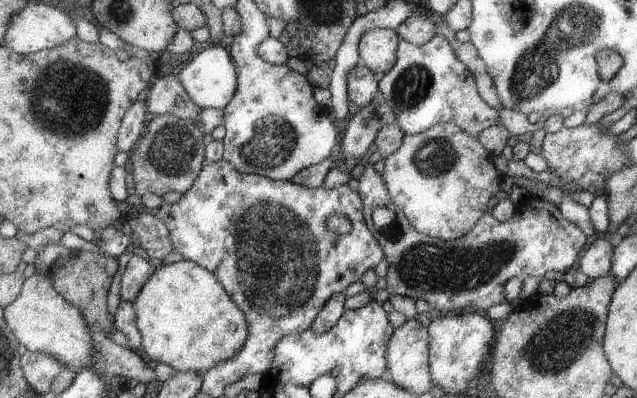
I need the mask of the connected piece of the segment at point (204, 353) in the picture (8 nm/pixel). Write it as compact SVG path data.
M190 260L164 264L148 279L142 293L134 302L136 315L138 315L138 327L142 333L142 347L150 359L158 364L170 365L177 372L198 373L206 375L210 369L220 365L222 361L228 361L244 349L250 337L251 326L248 325L247 315L232 299L231 294L224 289L219 278L211 270Z

